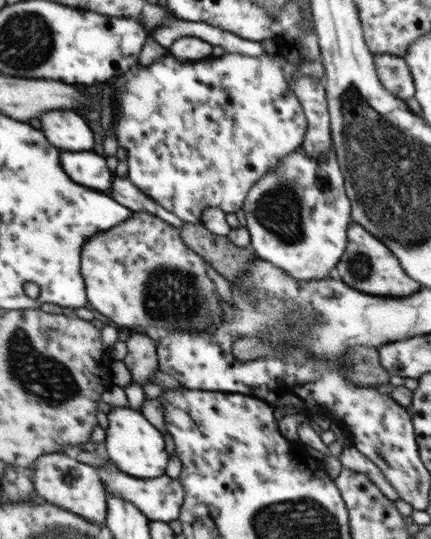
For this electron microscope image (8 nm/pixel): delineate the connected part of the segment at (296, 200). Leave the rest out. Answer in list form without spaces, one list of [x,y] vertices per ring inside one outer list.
[[[298,146],[290,156],[280,160],[274,172],[264,174],[246,196],[242,210],[246,213],[245,228],[251,237],[249,248],[258,259],[278,268],[296,282],[332,278],[346,250],[348,226],[354,222],[351,217],[351,200],[345,194],[344,183],[334,150],[313,159],[304,154],[302,146]]]

